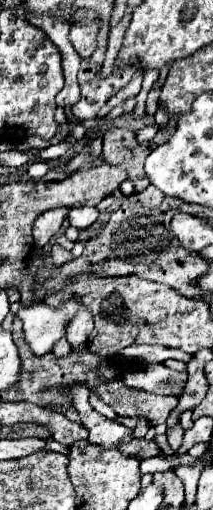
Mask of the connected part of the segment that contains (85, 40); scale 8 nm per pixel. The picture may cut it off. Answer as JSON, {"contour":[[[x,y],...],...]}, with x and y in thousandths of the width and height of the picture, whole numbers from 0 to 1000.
{"contour":[[[338,51],[329,82],[385,114],[413,114],[451,94],[451,63],[460,51]]]}

